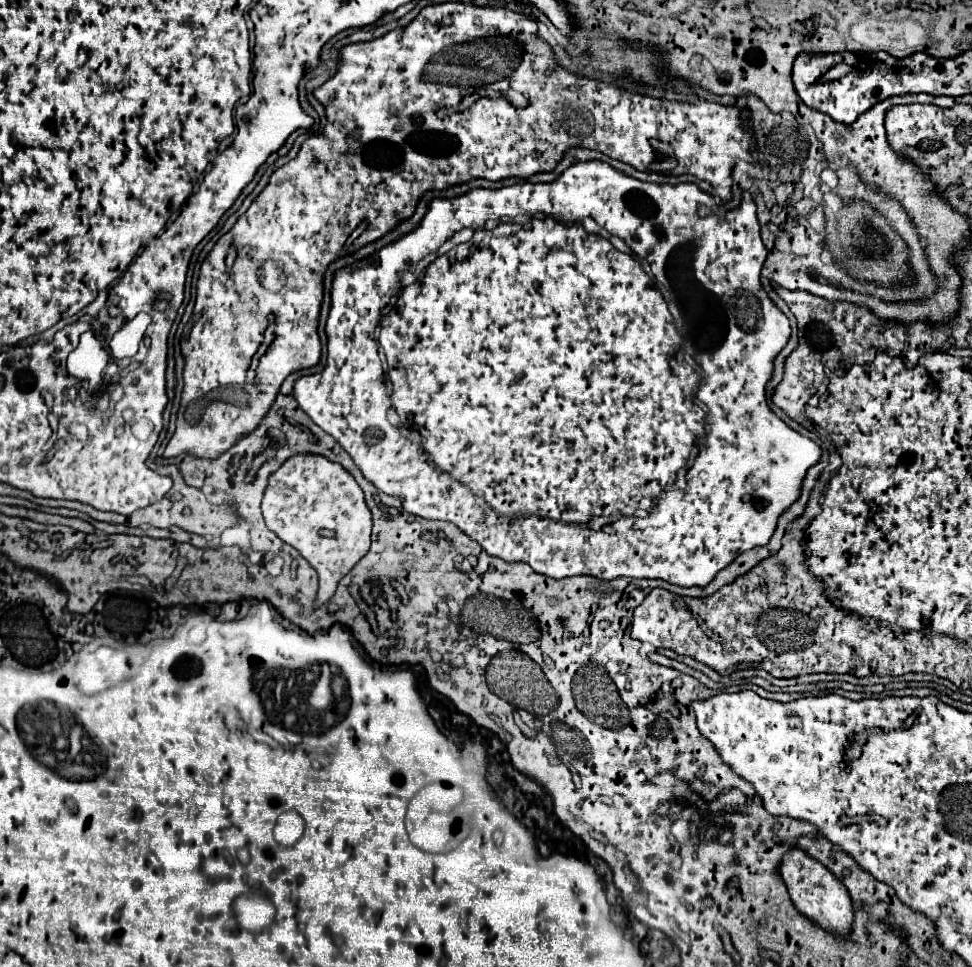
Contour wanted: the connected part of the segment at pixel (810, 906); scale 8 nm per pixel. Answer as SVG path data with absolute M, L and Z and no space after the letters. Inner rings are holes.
M793 848L783 856L779 870L781 870L783 882L787 884L791 900L801 914L805 914L807 918L811 918L813 922L817 922L819 926L835 934L847 936L851 932L853 902L849 898L849 892L843 886L843 882L835 878L835 874L831 874L819 860L811 858L801 848Z

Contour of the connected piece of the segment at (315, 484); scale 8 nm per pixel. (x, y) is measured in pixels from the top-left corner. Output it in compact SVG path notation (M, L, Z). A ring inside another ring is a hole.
M291 456L275 474L271 474L263 498L263 520L271 532L275 532L285 544L293 546L317 570L319 592L315 608L325 604L335 594L339 580L369 552L371 512L365 504L363 490L341 464L335 464L323 456ZM321 530L331 530L333 538L323 536Z

